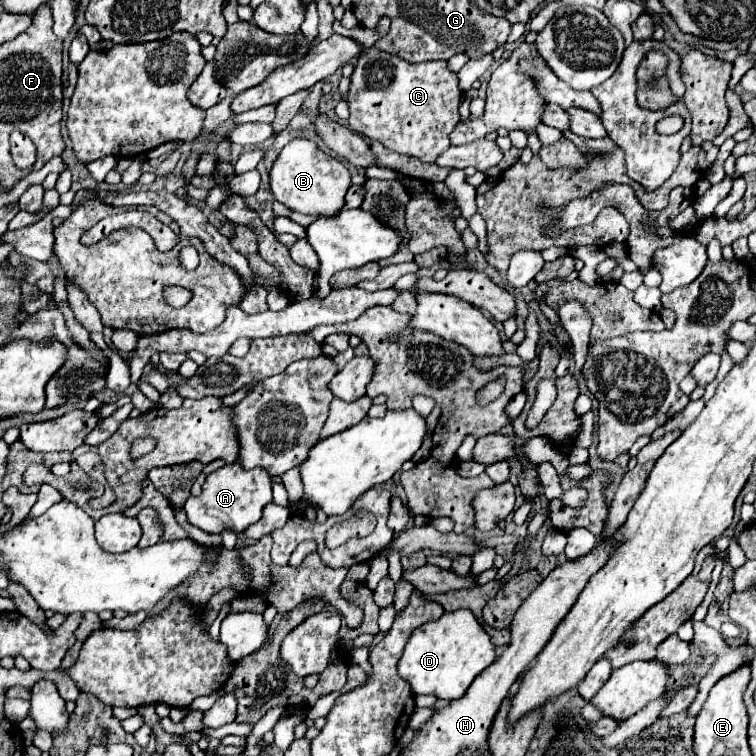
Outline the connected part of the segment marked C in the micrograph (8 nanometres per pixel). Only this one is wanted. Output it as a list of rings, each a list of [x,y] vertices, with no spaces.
[[[369,47],[355,65],[351,91],[345,99],[349,101],[349,127],[353,131],[371,141],[381,141],[395,153],[433,163],[451,145],[449,133],[459,123],[461,97],[459,79],[447,67],[447,61],[409,63],[377,47]]]

